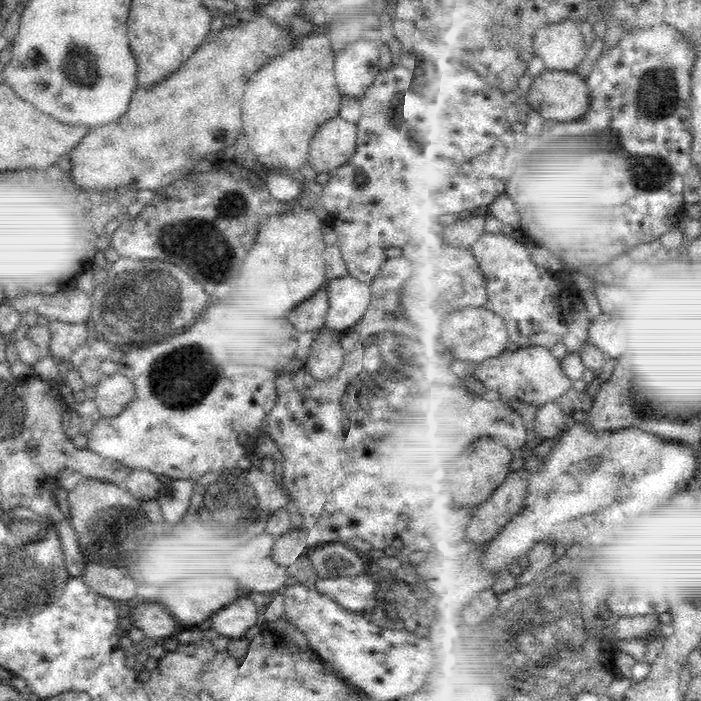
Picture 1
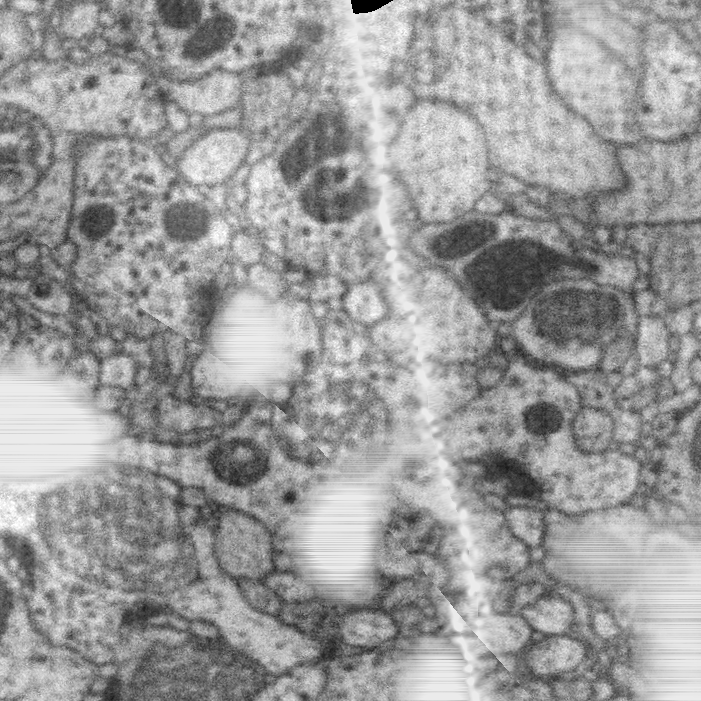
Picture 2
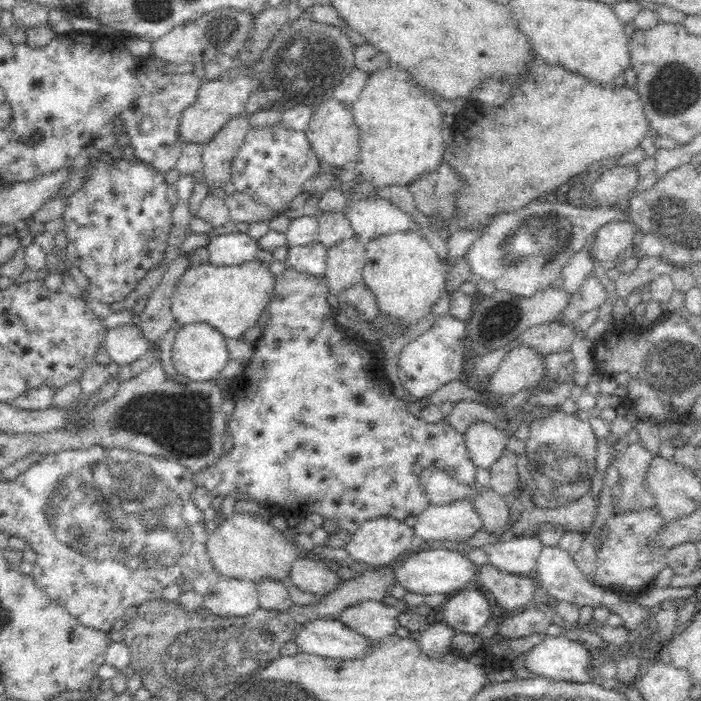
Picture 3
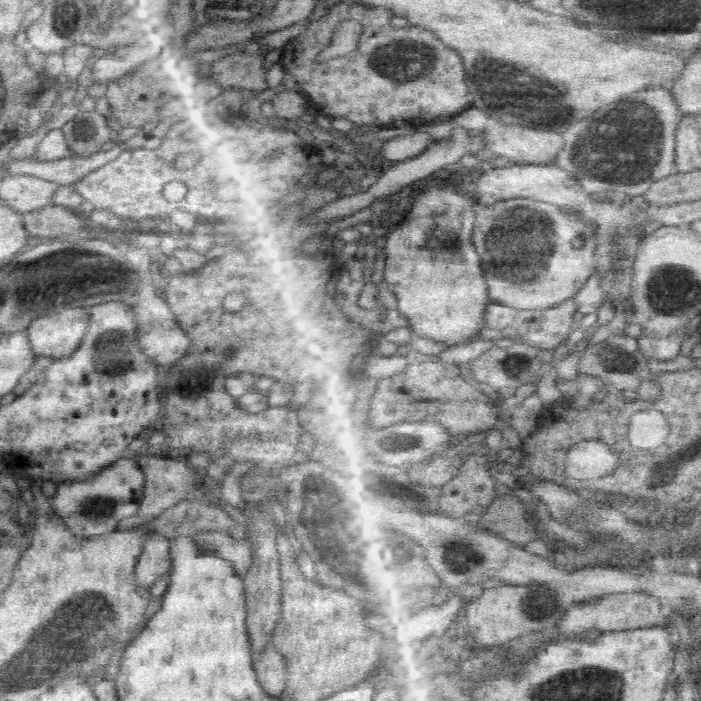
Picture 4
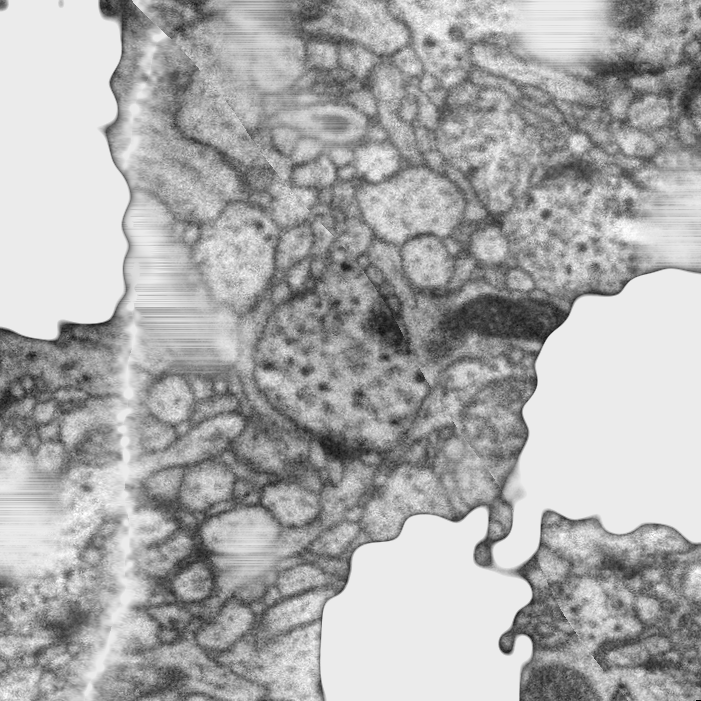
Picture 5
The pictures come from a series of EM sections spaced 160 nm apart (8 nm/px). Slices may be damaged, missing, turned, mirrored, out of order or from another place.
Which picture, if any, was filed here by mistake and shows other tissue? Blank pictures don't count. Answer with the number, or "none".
4

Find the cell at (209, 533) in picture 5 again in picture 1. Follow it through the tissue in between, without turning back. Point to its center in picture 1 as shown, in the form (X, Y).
(196, 598)

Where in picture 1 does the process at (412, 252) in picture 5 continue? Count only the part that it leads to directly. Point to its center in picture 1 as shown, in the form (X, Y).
(474, 335)

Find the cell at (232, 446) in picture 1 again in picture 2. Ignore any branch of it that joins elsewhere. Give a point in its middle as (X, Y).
(520, 429)

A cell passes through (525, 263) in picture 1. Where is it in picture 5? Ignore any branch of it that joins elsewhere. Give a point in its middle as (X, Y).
(375, 161)

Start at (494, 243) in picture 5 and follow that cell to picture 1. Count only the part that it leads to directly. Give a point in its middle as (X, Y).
(610, 334)

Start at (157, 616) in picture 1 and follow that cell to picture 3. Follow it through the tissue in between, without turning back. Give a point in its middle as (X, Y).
(510, 592)

